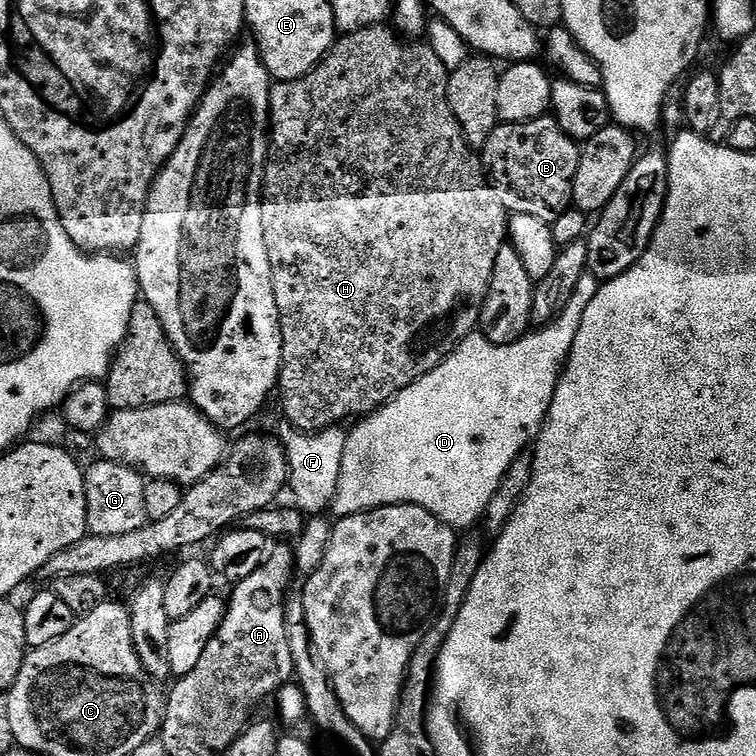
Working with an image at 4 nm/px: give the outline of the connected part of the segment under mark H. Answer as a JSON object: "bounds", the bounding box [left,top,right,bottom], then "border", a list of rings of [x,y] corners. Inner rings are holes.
{"bounds":[262,23,510,432],"border":[[[382,23],[357,32],[343,33],[324,55],[324,61],[310,70],[310,74],[272,85],[270,143],[262,193],[262,230],[266,238],[266,254],[270,254],[274,302],[278,302],[282,330],[278,397],[287,423],[301,432],[321,432],[324,428],[343,425],[343,420],[355,421],[371,416],[379,405],[393,400],[402,389],[437,368],[467,336],[477,331],[484,296],[494,274],[494,261],[498,258],[498,250],[502,250],[508,240],[510,213],[502,206],[492,187],[483,159],[464,137],[458,118],[454,118],[454,110],[450,110],[450,102],[446,98],[449,71],[442,58],[434,54],[431,44],[405,42],[395,27]]]}

